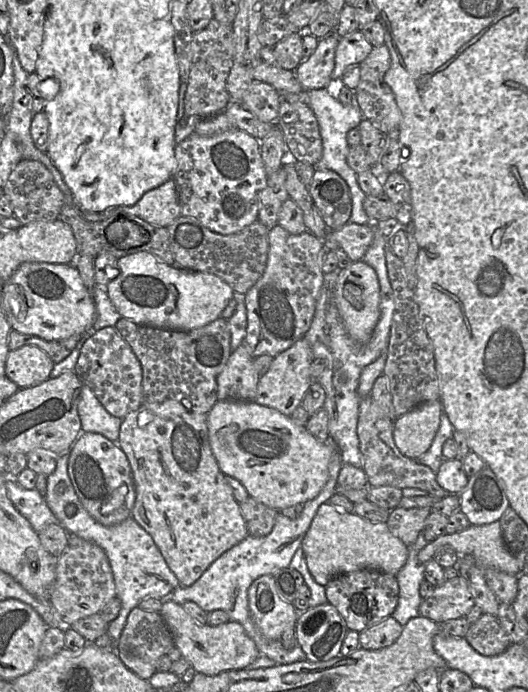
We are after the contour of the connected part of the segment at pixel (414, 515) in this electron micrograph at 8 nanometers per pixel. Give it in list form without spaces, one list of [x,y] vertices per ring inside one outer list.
[[[396,507],[390,511],[386,524],[395,537],[406,546],[411,546],[419,533],[423,532],[425,520],[430,512],[430,508]]]

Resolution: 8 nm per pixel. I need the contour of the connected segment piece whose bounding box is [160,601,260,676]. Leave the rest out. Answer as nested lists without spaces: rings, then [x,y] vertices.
[[[172,601],[162,605],[160,614],[172,634],[175,647],[197,673],[215,676],[229,670],[245,669],[260,656],[255,642],[236,621],[217,626],[198,624],[182,605]]]

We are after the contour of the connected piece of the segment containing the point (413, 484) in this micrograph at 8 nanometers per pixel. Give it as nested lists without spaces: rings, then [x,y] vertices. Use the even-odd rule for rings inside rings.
[[[370,394],[360,399],[357,435],[360,451],[363,455],[363,470],[368,479],[368,485],[373,487],[392,486],[400,489],[418,488],[428,492],[428,495],[436,498],[444,498],[449,495],[436,480],[435,473],[426,465],[417,460],[404,456],[393,438],[394,421],[386,417],[373,402]]]

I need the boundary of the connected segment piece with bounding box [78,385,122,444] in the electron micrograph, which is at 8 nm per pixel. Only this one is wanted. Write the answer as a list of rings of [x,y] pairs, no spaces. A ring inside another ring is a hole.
[[[86,385],[81,389],[78,415],[83,432],[101,434],[118,444],[122,419],[111,415]]]

